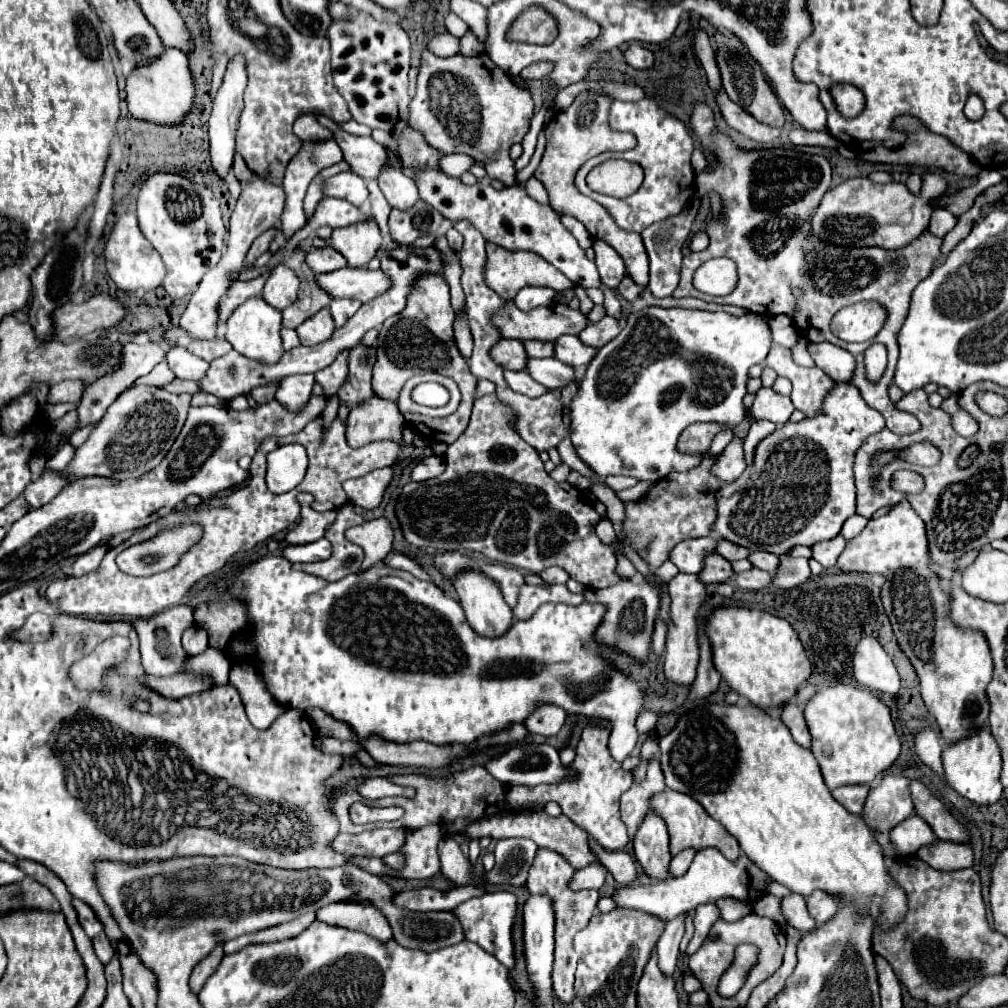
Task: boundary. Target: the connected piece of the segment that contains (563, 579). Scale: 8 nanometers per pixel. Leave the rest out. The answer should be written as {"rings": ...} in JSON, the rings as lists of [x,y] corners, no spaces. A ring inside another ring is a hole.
{"rings":[[[549,567],[549,569],[545,569],[539,575],[541,575],[543,581],[547,581],[551,585],[555,585],[555,583],[567,583],[567,579],[569,579],[569,575],[563,569],[559,569],[559,567]]]}

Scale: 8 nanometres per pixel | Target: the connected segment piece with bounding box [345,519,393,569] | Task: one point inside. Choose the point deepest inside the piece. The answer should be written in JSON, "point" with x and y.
{"point":[375,537]}

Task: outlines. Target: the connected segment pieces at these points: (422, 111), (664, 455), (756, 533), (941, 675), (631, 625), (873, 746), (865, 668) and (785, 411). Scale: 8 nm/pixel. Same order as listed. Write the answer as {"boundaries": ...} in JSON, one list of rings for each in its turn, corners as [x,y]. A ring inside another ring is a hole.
{"boundaries":[[[[427,49],[423,51],[417,77],[417,95],[409,105],[409,123],[425,135],[431,147],[439,149],[441,153],[465,153],[476,162],[483,161],[484,168],[492,179],[500,180],[505,186],[519,185],[516,181],[517,170],[509,155],[509,149],[513,143],[523,141],[525,133],[529,131],[531,117],[533,117],[533,99],[529,91],[517,87],[511,81],[511,77],[491,61],[487,53],[475,57],[463,55],[437,57]]],[[[645,307],[631,313],[617,339],[601,347],[589,363],[577,399],[573,401],[570,439],[577,455],[601,477],[631,475],[637,481],[657,481],[671,469],[685,471],[695,467],[697,461],[685,459],[685,455],[677,453],[675,445],[683,429],[699,421],[719,421],[725,426],[718,433],[718,442],[713,442],[710,449],[714,455],[721,453],[733,439],[732,427],[745,417],[743,395],[747,393],[747,371],[751,365],[763,363],[769,349],[771,327],[765,315],[747,313],[733,317],[729,313],[689,311],[679,307]],[[637,407],[653,407],[653,421],[639,419]]],[[[837,383],[837,387],[825,397],[823,409],[817,419],[803,419],[799,423],[787,423],[769,437],[765,437],[755,451],[753,465],[747,467],[737,483],[723,485],[717,493],[717,527],[713,531],[737,545],[751,551],[769,551],[775,555],[787,553],[793,545],[811,547],[817,541],[833,539],[847,517],[855,513],[855,477],[853,459],[861,443],[883,429],[879,411],[873,411],[861,397],[859,389],[851,383]]],[[[903,499],[883,517],[871,519],[857,537],[847,541],[837,565],[841,571],[881,573],[887,579],[881,589],[883,607],[899,647],[919,675],[921,697],[929,715],[937,721],[943,741],[949,745],[983,731],[989,717],[985,691],[993,675],[991,653],[983,635],[953,627],[949,619],[949,595],[945,595],[937,575],[929,569],[925,525],[911,503]]],[[[621,581],[609,589],[587,589],[587,603],[599,603],[605,607],[601,625],[595,631],[595,641],[601,647],[615,647],[621,653],[637,659],[639,663],[647,661],[651,653],[651,637],[655,619],[659,617],[659,589],[647,581]]],[[[851,685],[819,689],[805,705],[803,717],[811,733],[811,751],[829,789],[871,783],[901,751],[901,741],[895,733],[889,707],[867,689]]],[[[859,639],[853,653],[853,677],[861,687],[895,695],[899,691],[899,673],[891,657],[883,651],[877,639]]],[[[761,387],[755,393],[755,401],[753,401],[753,407],[751,407],[753,417],[767,419],[767,421],[773,421],[777,425],[787,423],[787,419],[789,419],[789,415],[793,411],[795,411],[793,401],[789,397],[785,397],[785,395],[775,393],[769,387]]]]}

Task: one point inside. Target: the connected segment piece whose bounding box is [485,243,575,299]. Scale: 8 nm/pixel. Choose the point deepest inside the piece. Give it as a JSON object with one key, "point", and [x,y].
{"point":[507,271]}

